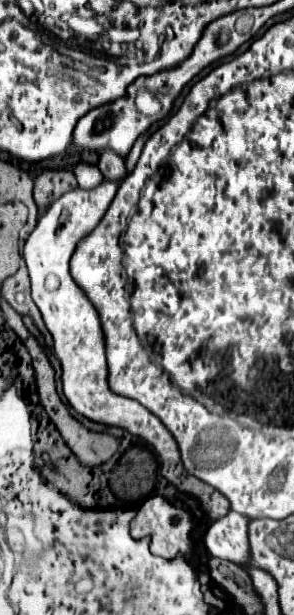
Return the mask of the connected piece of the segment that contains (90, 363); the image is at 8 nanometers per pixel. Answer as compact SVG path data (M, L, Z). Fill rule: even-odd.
M141 136L133 144L133 148L125 156L125 160L119 154L113 154L113 150L99 152L97 168L105 176L103 184L99 184L97 188L91 188L91 190L75 188L75 190L69 190L67 194L63 194L61 198L57 198L45 210L45 214L37 222L37 228L27 238L25 248L23 248L23 256L25 256L29 276L31 276L33 302L41 310L45 326L47 326L47 330L51 332L51 336L55 340L53 350L55 350L55 356L59 358L61 368L63 368L61 382L63 382L63 394L65 394L67 402L81 416L89 418L91 422L123 428L129 434L141 438L149 446L153 446L153 450L157 452L157 456L161 460L163 478L167 478L167 482L171 482L177 490L195 496L199 500L201 508L207 512L207 516L211 520L217 520L223 514L227 514L227 500L215 488L207 486L199 478L189 476L185 472L185 468L181 464L181 458L179 458L177 442L165 430L161 420L155 414L151 414L147 408L143 408L137 400L117 396L109 390L109 386L107 386L105 340L103 340L103 330L101 330L97 310L87 300L83 290L79 286L75 286L75 282L69 274L69 258L75 252L77 242L81 238L85 238L99 224L99 220L107 212L107 208L109 208L109 204L111 204L111 200L113 200L113 196L118 190L119 176L125 174L123 172L125 168L127 168L127 174L131 174L131 170L135 168L137 160L139 160L143 144L145 144L145 136ZM109 180L113 180L113 182L109 182Z

